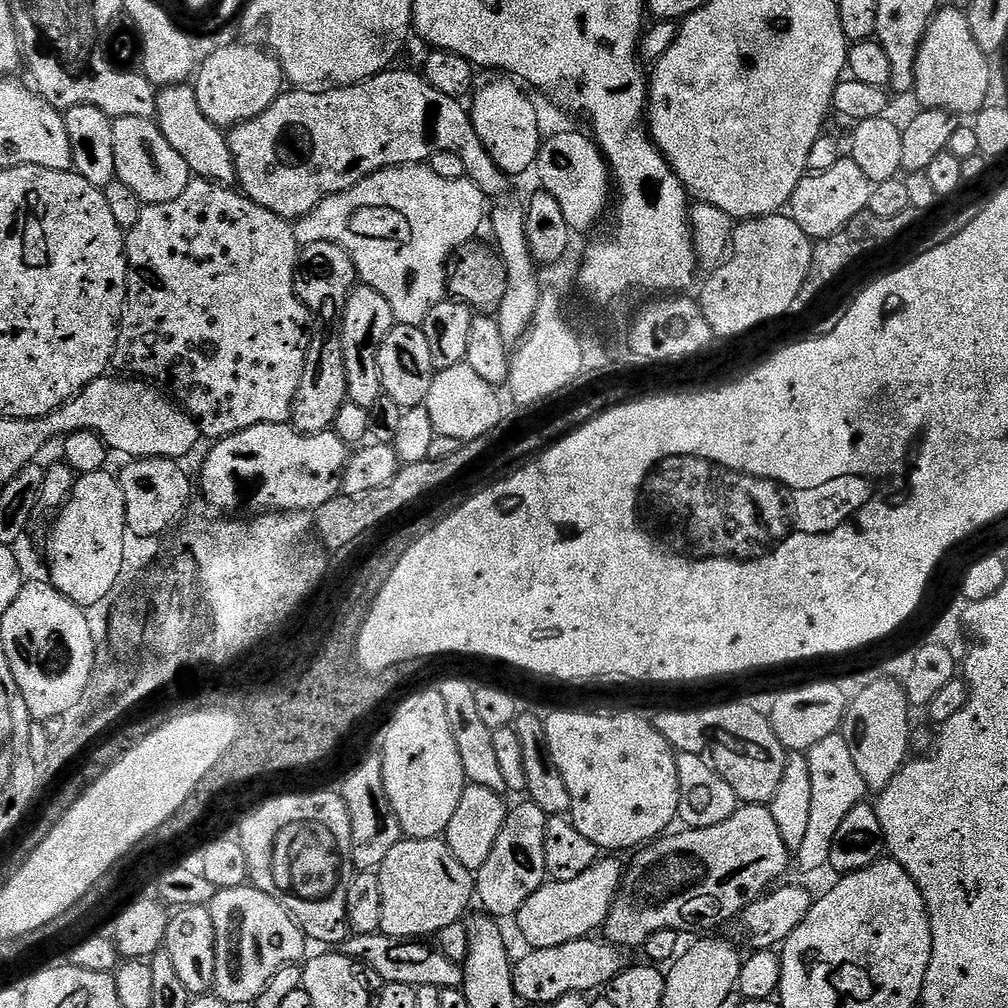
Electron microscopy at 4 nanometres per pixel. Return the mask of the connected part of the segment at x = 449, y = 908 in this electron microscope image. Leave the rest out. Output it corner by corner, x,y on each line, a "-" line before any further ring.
401,838
398,846
386,854
378,875
382,886
380,932
386,936
403,940
435,937
446,926
461,923
460,915
474,900
474,873
454,858
448,843
440,838

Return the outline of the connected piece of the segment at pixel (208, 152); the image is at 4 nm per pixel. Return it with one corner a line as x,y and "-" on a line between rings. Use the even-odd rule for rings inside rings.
182,83
161,89
156,97
155,117
163,136
174,150
185,158
193,175
225,186
233,185
237,181
236,167
233,155
230,154
227,135
206,118
198,105
195,87

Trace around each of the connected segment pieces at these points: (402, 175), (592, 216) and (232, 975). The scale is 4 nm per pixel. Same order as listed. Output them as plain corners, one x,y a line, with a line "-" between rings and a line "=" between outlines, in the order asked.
427,163
404,164
401,168
384,168
381,172
370,174
362,182
358,182
358,186
326,198
309,216
303,216
300,220
295,221
296,242
301,246
313,244
314,242
334,242
338,246
345,248
354,262
359,283
378,290
378,294
382,294
382,298
386,298
386,302
390,302
397,324
405,324
406,326
418,328
423,325
426,314
430,314
430,310
434,310
434,306
438,306
438,302
446,299
446,269
449,267
457,248
477,239
478,235
476,235
476,231
479,230
480,223
483,220
485,223
486,220
486,208
484,212
484,204
486,204
486,197
482,194
482,190
478,190
478,186
474,181
467,178
463,180
441,178
438,174
434,174
434,170
=
560,132
549,140
547,137
540,145
534,176
540,179
539,187
557,199
569,228
577,233
595,226
614,190
608,162
599,144
591,135
583,136
580,132
=
245,886
242,888
221,888
210,905
214,934
216,935
216,982
215,995
221,996
229,1006
236,1003
253,1003
283,967
295,965
304,952
306,937
296,925
292,915
274,898
262,894
262,890

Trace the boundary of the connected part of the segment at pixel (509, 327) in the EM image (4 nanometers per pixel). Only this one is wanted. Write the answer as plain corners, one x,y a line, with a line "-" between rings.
500,202
496,209
491,209
490,212
490,224
492,220
492,232
496,235
496,242
494,242
494,248
499,253
501,262
503,262
508,269
508,281
506,282
506,294
502,298
500,308
497,310
494,317
498,322
498,326
501,327
502,336
505,338
505,342
509,346
516,346
522,340
524,332
531,324
531,319
534,318
534,312
538,307
538,298
540,290
540,282
537,276
538,265
536,259
532,256
532,251
528,245
528,239
526,238
526,226
524,225
524,208
521,205
516,204
504,204
508,202

